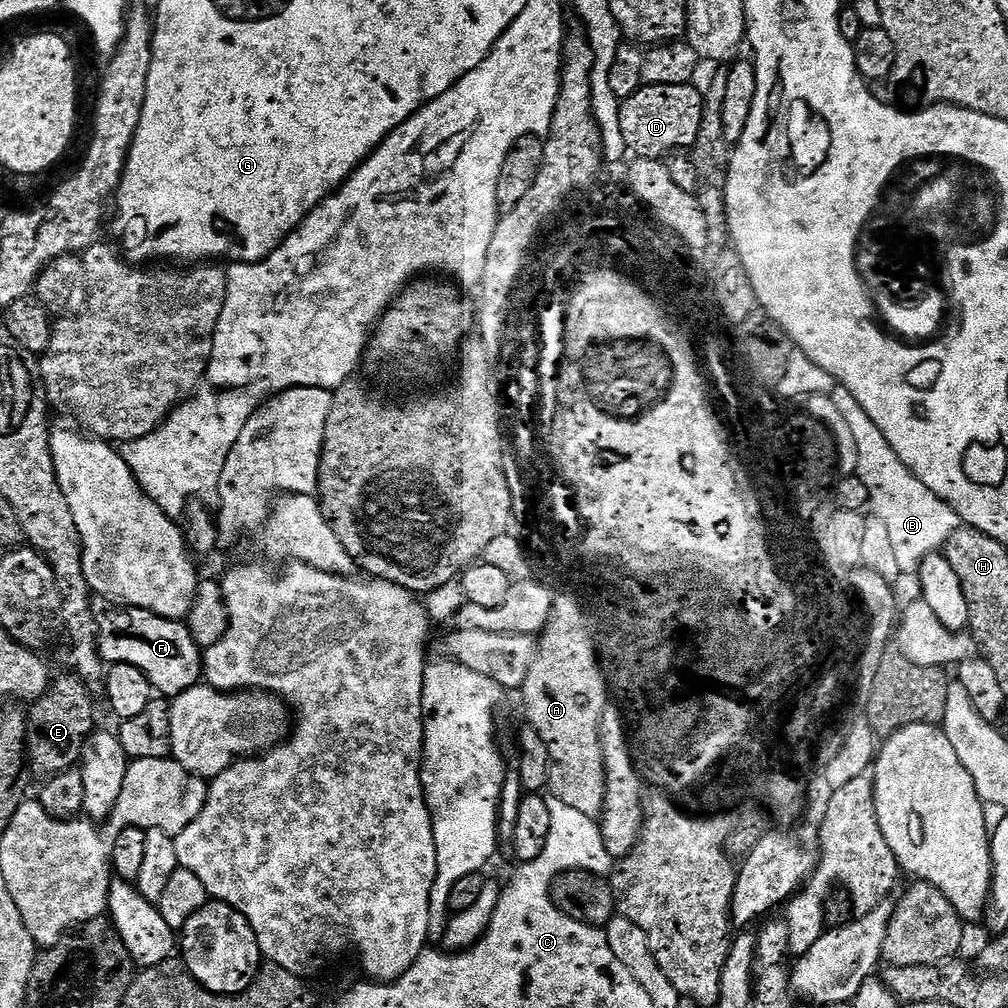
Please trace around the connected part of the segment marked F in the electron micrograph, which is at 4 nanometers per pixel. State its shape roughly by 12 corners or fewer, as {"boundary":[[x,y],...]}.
{"boundary":[[141,608],[101,611],[109,665],[138,666],[164,698],[201,683],[187,623]]}

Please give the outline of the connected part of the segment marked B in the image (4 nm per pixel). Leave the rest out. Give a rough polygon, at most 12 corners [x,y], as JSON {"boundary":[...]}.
{"boundary":[[850,390],[831,397],[858,449],[856,475],[915,577],[962,527],[904,465]]}

